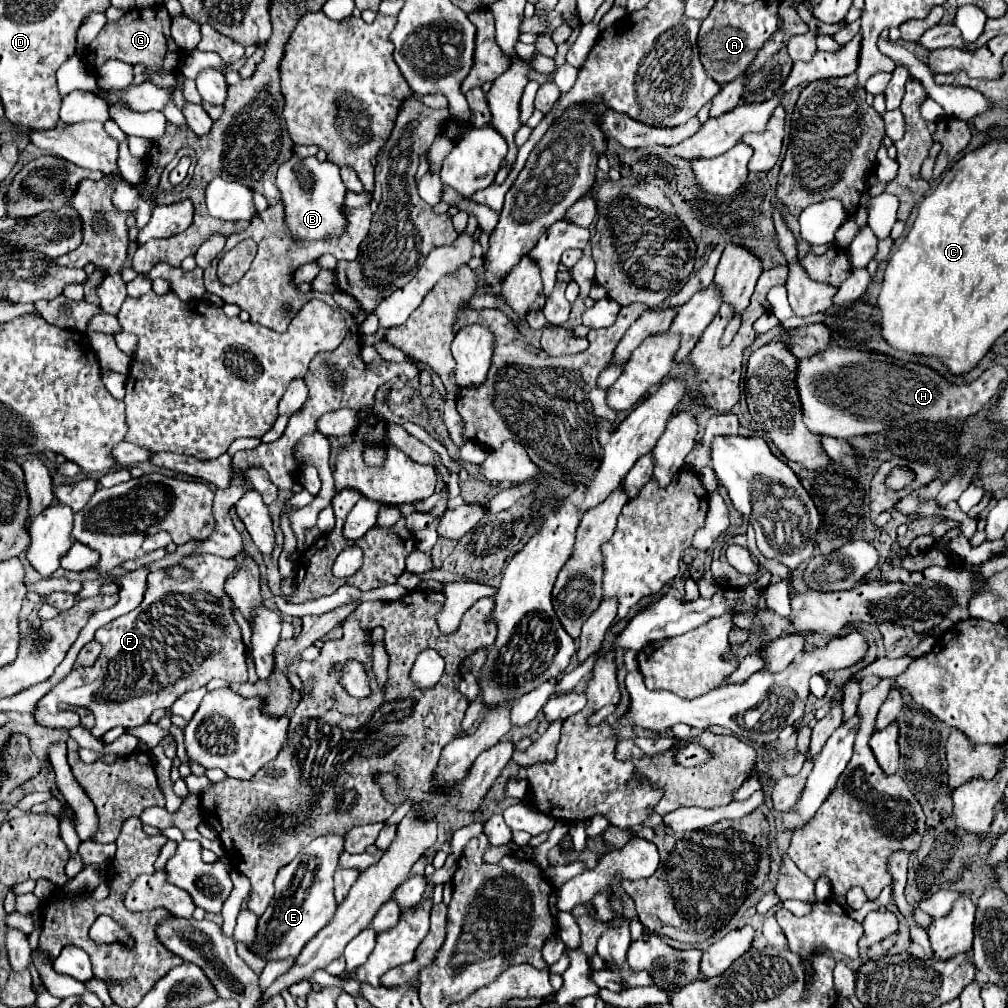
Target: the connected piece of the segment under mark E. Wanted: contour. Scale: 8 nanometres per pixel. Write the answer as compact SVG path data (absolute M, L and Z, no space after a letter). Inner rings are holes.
M320 836L312 840L292 864L284 866L278 872L276 880L276 896L266 912L258 918L258 932L256 940L252 942L250 950L260 956L264 962L272 960L286 960L296 958L300 950L312 940L334 916L336 902L334 902L334 884L332 876L336 870L338 854L344 848L342 836Z

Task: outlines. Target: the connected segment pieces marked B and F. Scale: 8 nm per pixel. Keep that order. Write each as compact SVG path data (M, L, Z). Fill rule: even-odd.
M296 154L292 160L284 162L276 174L276 186L280 188L282 202L284 202L284 222L294 240L326 240L330 236L342 236L346 232L348 220L344 210L344 196L346 188L340 180L340 166L334 162L320 162L316 156L312 158L298 158ZM302 176L312 176L312 188L304 188L300 184Z
M192 554L184 558L184 564L192 568L192 580L164 580L162 570L148 574L146 594L138 608L112 620L108 630L108 642L102 644L102 654L90 668L72 668L72 672L52 688L36 704L36 720L50 728L74 728L80 726L80 716L72 710L74 706L90 708L96 716L96 724L90 730L94 738L102 738L114 726L140 726L146 724L156 708L170 708L182 694L206 686L212 678L222 678L230 684L248 682L246 646L238 622L232 618L232 598L224 590L224 584L240 566L238 558L220 558L214 554Z

